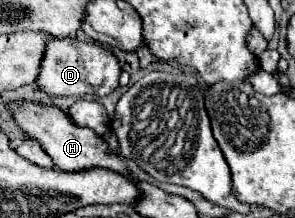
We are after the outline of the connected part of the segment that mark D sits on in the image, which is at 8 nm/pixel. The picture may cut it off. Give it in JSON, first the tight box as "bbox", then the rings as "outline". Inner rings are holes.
{"bbox":[37,38,121,96],"outline":[[[51,38],[51,44],[47,44],[47,56],[43,60],[43,74],[39,74],[37,84],[47,94],[57,96],[107,96],[119,86],[119,74],[121,66],[111,50],[95,42],[81,42],[75,38]]]}

